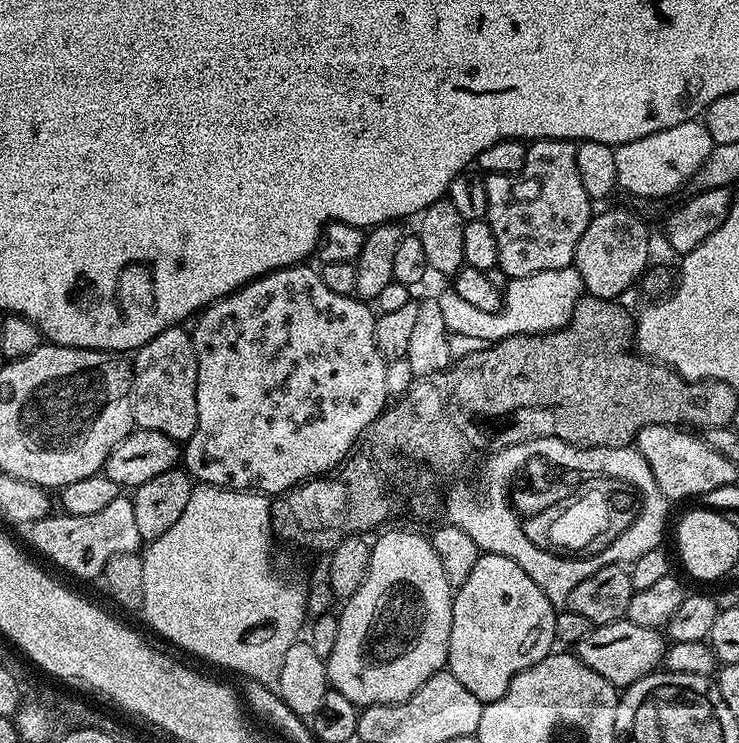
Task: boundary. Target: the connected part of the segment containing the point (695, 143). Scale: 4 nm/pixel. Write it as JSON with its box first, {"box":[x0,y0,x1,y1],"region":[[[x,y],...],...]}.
{"box":[614,119,713,200],"region":[[[699,119],[670,126],[670,130],[646,134],[646,138],[634,142],[617,144],[614,154],[614,167],[618,170],[616,183],[632,196],[649,196],[652,200],[670,196],[695,177],[696,171],[707,162],[713,147],[710,134]]]}

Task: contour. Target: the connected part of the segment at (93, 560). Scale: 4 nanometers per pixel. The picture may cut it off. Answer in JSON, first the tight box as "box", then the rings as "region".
{"box":[31,494,142,576],"region":[[[121,494],[98,514],[49,514],[31,525],[32,544],[48,560],[76,576],[96,576],[103,573],[106,562],[118,554],[136,552],[142,541],[134,523],[134,506],[127,495]]]}

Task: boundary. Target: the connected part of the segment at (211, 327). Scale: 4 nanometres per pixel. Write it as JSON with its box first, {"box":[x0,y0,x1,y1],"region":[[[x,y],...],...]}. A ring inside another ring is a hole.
{"box":[182,262,389,498],"region":[[[301,262],[291,268],[280,268],[277,272],[260,276],[238,291],[209,304],[199,313],[195,321],[196,328],[191,329],[198,362],[198,426],[182,448],[182,464],[193,481],[209,488],[229,488],[232,492],[259,492],[275,498],[282,492],[292,491],[305,480],[314,480],[317,476],[335,472],[348,459],[370,422],[374,422],[389,403],[389,365],[378,350],[375,338],[377,313],[355,295],[334,294],[334,290],[330,290],[330,286],[326,286],[326,282],[320,277],[319,271],[315,267],[307,268],[308,266]]]}

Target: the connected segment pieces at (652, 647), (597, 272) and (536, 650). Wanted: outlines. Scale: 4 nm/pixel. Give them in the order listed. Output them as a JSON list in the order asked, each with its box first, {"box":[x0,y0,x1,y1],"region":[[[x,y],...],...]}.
[{"box":[574,620,666,690],"region":[[[615,620],[609,624],[598,624],[574,645],[574,655],[594,674],[602,674],[606,682],[613,684],[617,690],[628,688],[644,676],[651,676],[664,663],[666,636],[659,628],[634,626],[629,620]]]},{"box":[572,208,650,300],"region":[[[610,208],[595,213],[575,247],[572,266],[583,289],[603,300],[617,299],[634,280],[639,281],[650,261],[650,236],[641,218],[626,208]]]},{"box":[447,552,557,705],"region":[[[493,552],[481,554],[478,562],[474,562],[474,570],[470,570],[470,578],[466,578],[466,582],[455,589],[452,598],[447,671],[452,672],[454,678],[458,678],[458,682],[462,682],[462,686],[466,686],[466,690],[470,690],[470,694],[474,694],[474,698],[478,698],[483,705],[502,698],[519,672],[534,666],[553,651],[557,643],[554,630],[556,613],[557,609],[550,598],[538,590],[534,578],[530,578],[530,574],[526,574],[518,562]]]}]

